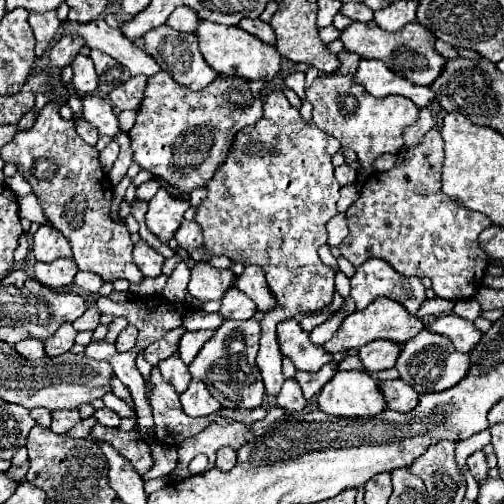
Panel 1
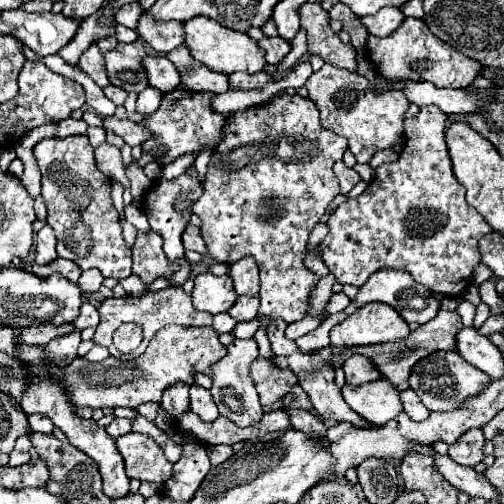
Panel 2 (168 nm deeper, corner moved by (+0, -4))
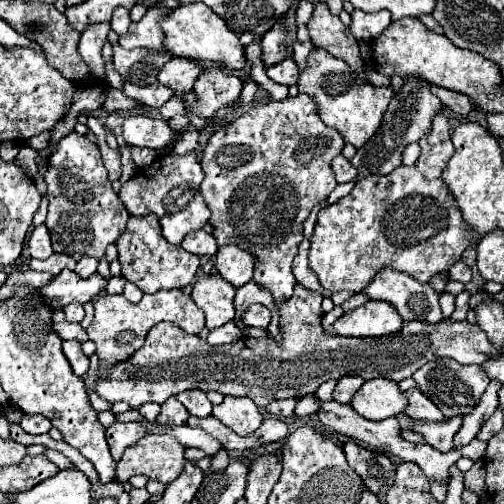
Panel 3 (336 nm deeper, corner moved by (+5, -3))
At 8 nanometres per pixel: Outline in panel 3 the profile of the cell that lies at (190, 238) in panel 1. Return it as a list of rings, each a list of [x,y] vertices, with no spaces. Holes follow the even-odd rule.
[[[203,229],[191,231],[191,233],[183,239],[181,247],[183,247],[185,251],[189,251],[189,253],[195,253],[195,255],[209,255],[209,257],[211,257],[211,255],[217,253],[217,243],[215,243],[213,235],[205,233]]]

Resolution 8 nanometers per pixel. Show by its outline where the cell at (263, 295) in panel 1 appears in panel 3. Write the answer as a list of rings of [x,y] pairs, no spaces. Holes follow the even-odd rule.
[[[237,245],[221,247],[215,257],[215,269],[219,271],[219,275],[237,289],[251,281],[253,263],[255,263],[253,255],[249,255],[249,251],[241,249]]]

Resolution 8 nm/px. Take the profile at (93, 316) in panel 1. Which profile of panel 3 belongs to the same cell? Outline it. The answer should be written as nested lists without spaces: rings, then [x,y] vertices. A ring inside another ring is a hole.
[[[77,301],[69,303],[67,307],[63,307],[63,311],[65,311],[65,317],[67,317],[71,323],[81,323],[81,321],[83,321],[83,317],[85,317],[83,305],[81,305],[81,303],[77,303]]]

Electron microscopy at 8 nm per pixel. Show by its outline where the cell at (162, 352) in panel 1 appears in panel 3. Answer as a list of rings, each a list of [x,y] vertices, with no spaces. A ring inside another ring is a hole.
[[[297,285],[295,295],[279,307],[279,325],[283,327],[281,345],[267,337],[243,337],[231,345],[211,347],[199,335],[189,335],[181,327],[161,321],[149,331],[139,351],[123,363],[113,363],[107,377],[97,373],[93,391],[109,403],[125,401],[131,409],[137,409],[143,403],[165,403],[169,397],[191,389],[249,397],[259,409],[263,409],[275,399],[299,399],[311,395],[329,377],[387,377],[399,383],[431,359],[451,357],[463,365],[471,365],[483,363],[489,355],[501,353],[489,343],[481,327],[453,319],[443,319],[439,323],[409,321],[399,333],[373,339],[353,339],[351,343],[347,337],[329,335],[321,329],[321,301],[323,295]]]

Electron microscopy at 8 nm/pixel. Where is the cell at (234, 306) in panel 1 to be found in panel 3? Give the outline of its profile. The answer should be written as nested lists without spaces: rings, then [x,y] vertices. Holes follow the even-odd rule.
[[[247,283],[243,285],[241,289],[237,289],[237,295],[235,295],[235,317],[241,319],[245,315],[245,311],[255,305],[255,303],[261,303],[261,305],[267,305],[267,308],[272,312],[272,320],[269,325],[268,333],[273,335],[276,341],[281,343],[281,334],[279,333],[279,311],[275,306],[271,293],[267,293],[263,287],[257,287],[257,283]]]

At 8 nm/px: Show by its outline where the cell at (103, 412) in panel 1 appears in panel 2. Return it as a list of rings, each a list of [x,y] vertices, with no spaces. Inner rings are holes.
[[[114,418],[114,422],[110,426],[106,426],[106,432],[116,438],[116,436],[124,436],[128,432],[132,432],[132,420],[124,420],[124,418]]]

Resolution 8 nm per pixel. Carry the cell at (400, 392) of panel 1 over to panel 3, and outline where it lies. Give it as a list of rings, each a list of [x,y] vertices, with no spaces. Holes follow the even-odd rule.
[[[409,389],[409,391],[405,391],[405,395],[409,399],[405,415],[413,417],[413,419],[429,419],[429,421],[445,419],[443,413],[435,407],[435,403],[429,401],[419,389]]]

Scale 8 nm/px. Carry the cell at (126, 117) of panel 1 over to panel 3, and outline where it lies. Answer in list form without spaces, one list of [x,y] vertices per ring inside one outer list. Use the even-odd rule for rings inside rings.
[[[125,83],[122,90],[126,96],[141,101],[145,107],[151,107],[151,109],[163,107],[173,95],[173,91],[169,87],[163,87],[161,83],[153,83],[151,87],[139,87]]]

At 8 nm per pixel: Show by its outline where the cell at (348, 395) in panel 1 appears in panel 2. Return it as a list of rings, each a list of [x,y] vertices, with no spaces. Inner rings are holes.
[[[384,378],[362,386],[344,384],[342,396],[354,412],[376,426],[384,426],[388,420],[404,410],[398,390]]]

